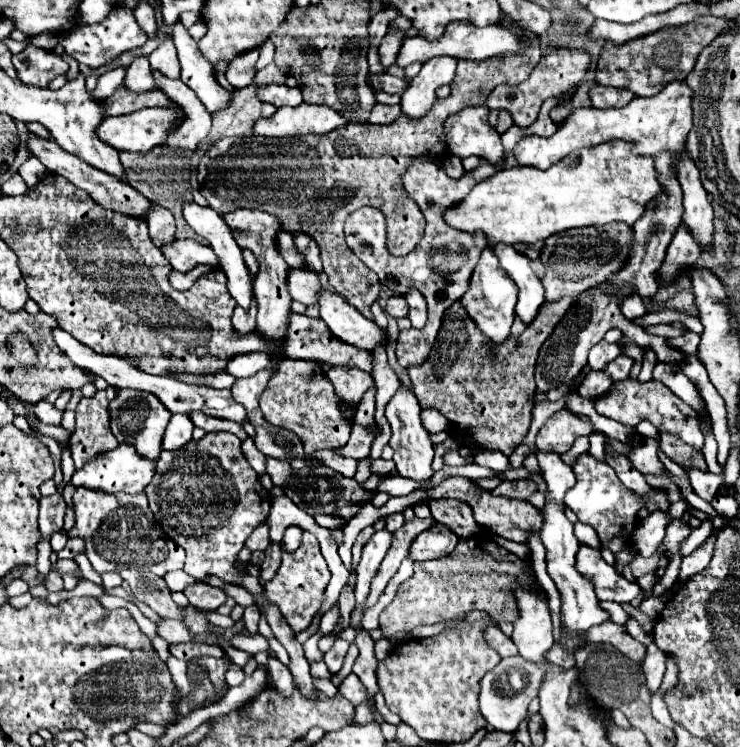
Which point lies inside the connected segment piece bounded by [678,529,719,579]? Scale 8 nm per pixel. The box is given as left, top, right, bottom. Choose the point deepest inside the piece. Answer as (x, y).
(698, 560)

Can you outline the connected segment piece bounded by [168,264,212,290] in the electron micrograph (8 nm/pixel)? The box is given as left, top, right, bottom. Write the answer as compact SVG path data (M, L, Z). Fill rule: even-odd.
M200 264L200 266L194 266L190 272L170 270L170 276L168 276L170 286L176 288L176 290L188 290L188 288L198 280L198 276L202 276L202 274L208 272L210 268L212 268L212 266L204 266L204 264Z

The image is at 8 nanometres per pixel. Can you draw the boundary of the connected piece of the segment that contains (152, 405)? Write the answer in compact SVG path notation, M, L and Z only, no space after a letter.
M120 390L118 396L114 398L114 402L110 404L110 416L112 416L112 432L114 436L124 442L124 444L132 444L136 448L136 452L150 460L156 462L160 452L162 452L162 436L164 430L170 422L170 410L150 392L142 392L142 390Z

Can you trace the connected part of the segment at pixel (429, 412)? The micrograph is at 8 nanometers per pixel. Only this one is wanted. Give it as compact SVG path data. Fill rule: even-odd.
M434 408L423 409L421 421L425 429L431 434L450 430L450 422Z

